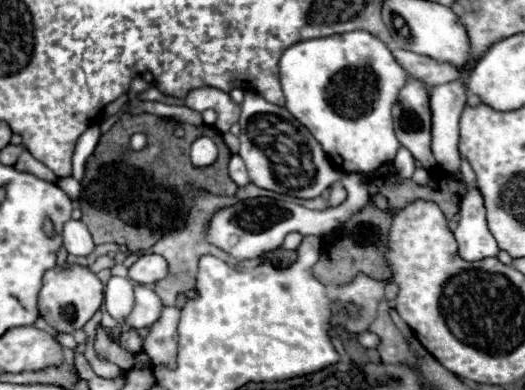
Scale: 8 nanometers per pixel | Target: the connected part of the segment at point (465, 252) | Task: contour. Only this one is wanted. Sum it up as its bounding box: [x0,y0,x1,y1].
[453,186,499,262]

